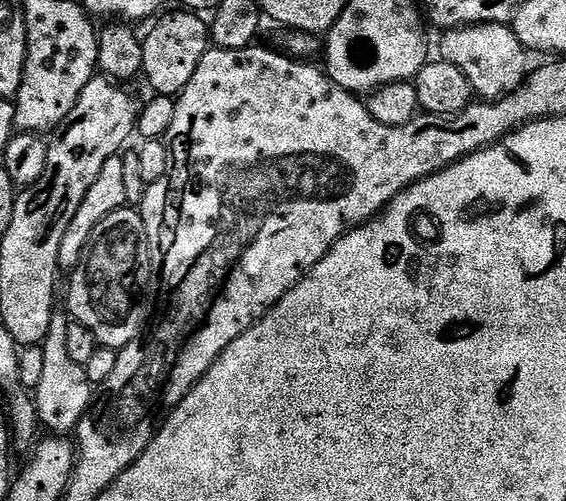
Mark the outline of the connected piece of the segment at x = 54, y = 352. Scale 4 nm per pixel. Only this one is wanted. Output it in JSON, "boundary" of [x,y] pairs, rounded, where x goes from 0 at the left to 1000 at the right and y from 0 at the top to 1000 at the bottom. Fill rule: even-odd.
{"boundary":[[[95,619],[90,657],[83,657],[76,697],[76,747],[62,776],[65,832],[81,862],[101,872],[115,872],[134,862],[140,840],[154,826],[168,794],[168,766],[154,752],[150,733],[140,729],[118,705],[118,657],[125,643],[113,619]],[[122,860],[122,862],[120,862]]]}

